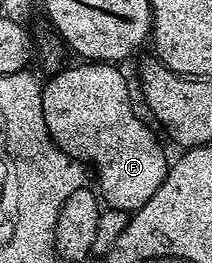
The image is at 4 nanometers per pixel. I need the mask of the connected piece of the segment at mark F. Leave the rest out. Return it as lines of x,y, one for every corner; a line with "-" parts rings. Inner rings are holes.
77,62
74,68
65,68
62,72
57,72
49,81
44,81
41,97
43,98
43,118
47,122
47,130
51,134
51,138
59,145
72,160
81,161
82,165
91,167
97,171
97,184
101,187
101,196
106,201
108,207
115,210
123,210
130,214
139,211
143,206
143,202
147,202
147,198
151,198
151,194
155,194
155,190
159,190
159,186
163,182
163,178
169,172
170,161
165,160
165,152
161,149
161,144
157,141
157,136
133,113
133,108
129,105
129,84
125,81
125,76
120,72
118,65
113,62

